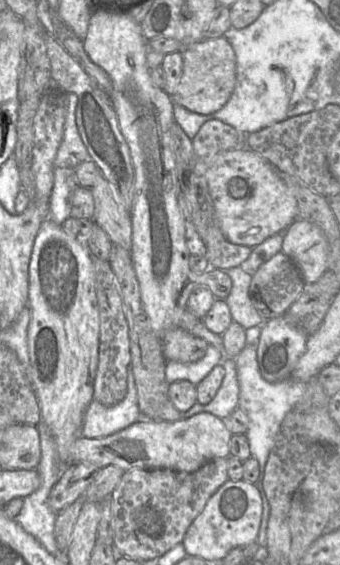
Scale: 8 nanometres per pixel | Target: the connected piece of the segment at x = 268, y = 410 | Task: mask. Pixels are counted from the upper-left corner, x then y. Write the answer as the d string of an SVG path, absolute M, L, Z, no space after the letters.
M246 344L243 350L234 358L234 361L240 388L239 407L249 418L249 427L245 435L249 442L251 457L255 458L259 463L259 478L255 485L262 499L262 516L257 542L260 547L265 548L267 544L267 526L270 514L269 502L262 487L265 466L285 416L294 405L301 400L306 391L307 383L292 377L279 382L268 382L265 380L261 375L257 362L257 346Z

